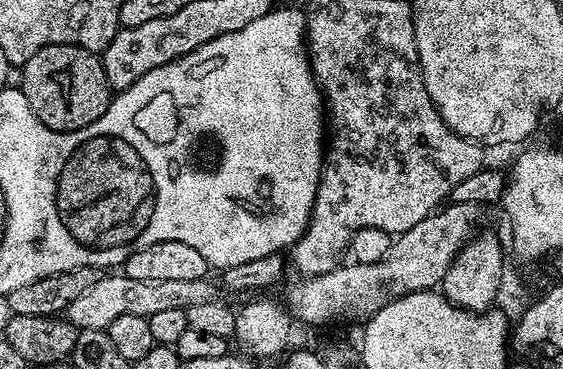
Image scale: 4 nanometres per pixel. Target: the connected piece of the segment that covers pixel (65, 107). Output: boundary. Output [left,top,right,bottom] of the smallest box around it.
[20,45,112,133]

